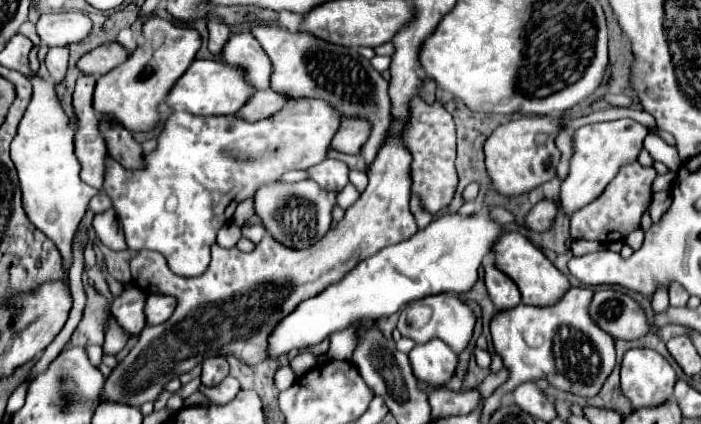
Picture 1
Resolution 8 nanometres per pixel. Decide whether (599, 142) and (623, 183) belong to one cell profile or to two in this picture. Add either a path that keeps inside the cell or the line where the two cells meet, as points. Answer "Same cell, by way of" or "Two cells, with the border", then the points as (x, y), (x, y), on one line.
Two cells, with the border (570, 217), (576, 210), (587, 206), (597, 199), (605, 190), (605, 187), (615, 178), (615, 175), (619, 173), (623, 165), (638, 162)

